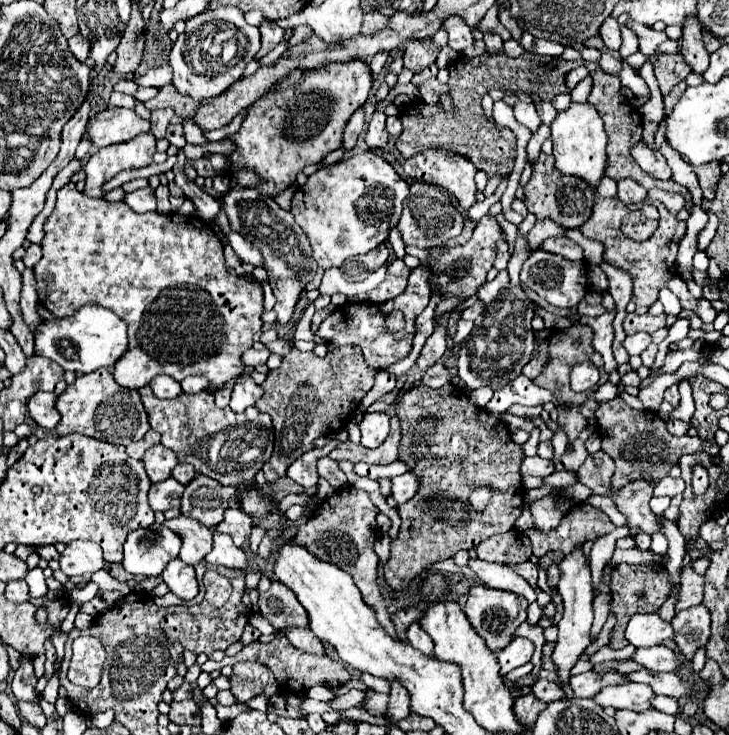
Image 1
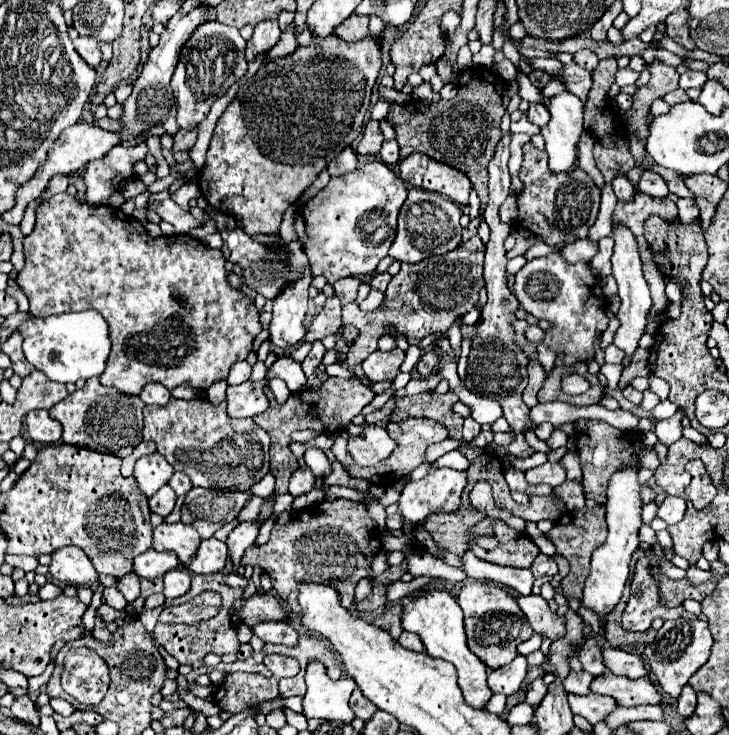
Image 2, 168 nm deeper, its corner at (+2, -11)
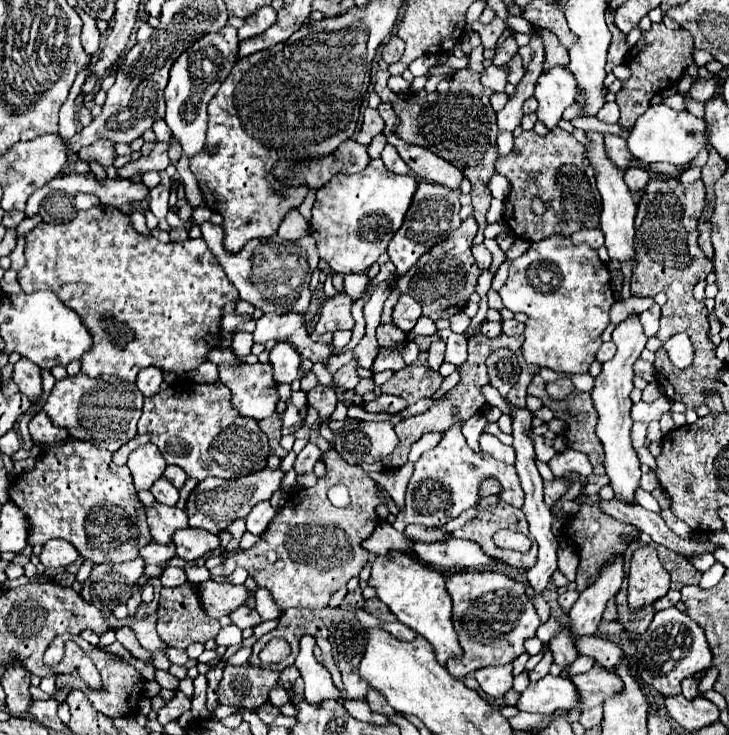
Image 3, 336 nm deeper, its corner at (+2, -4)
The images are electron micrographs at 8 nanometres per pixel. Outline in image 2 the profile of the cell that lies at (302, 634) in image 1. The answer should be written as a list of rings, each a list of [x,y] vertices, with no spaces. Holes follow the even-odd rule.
[[[264,622],[264,624],[256,624],[252,628],[252,632],[260,640],[264,640],[264,642],[286,644],[286,646],[296,646],[298,644],[298,632],[288,622]]]

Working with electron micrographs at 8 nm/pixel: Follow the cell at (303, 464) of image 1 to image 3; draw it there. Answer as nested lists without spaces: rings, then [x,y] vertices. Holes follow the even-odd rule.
[[[308,443],[296,457],[296,465],[294,469],[298,471],[298,475],[304,475],[304,473],[310,473],[314,469],[314,463],[320,459],[322,451],[318,449],[318,445],[314,443]]]

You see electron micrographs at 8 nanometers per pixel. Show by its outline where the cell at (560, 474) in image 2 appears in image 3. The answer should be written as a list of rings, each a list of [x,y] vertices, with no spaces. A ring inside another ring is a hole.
[[[564,449],[562,453],[558,453],[548,465],[556,477],[564,477],[572,471],[586,475],[586,477],[592,475],[592,463],[590,463],[588,455],[584,455],[580,451],[572,451],[572,449]]]

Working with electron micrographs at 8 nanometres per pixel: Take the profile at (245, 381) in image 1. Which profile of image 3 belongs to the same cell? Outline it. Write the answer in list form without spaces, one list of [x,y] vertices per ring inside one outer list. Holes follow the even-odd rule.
[[[222,363],[218,365],[218,379],[232,391],[232,405],[246,417],[262,421],[276,411],[280,397],[276,383],[272,381],[272,367],[268,363]]]

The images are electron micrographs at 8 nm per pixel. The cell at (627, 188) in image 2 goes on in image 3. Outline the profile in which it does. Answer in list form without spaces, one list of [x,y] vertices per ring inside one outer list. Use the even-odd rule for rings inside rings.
[[[604,135],[604,143],[606,143],[606,153],[608,157],[616,163],[618,169],[626,171],[632,157],[628,157],[628,149],[626,149],[626,139],[620,135]]]

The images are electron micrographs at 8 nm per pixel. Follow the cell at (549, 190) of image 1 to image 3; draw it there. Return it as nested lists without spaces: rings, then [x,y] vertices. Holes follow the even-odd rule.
[[[560,127],[552,129],[546,137],[536,135],[536,131],[522,131],[520,137],[514,139],[514,149],[508,157],[496,159],[496,171],[504,175],[510,181],[510,195],[504,201],[504,223],[510,227],[510,231],[526,241],[540,241],[552,233],[560,233],[570,237],[572,233],[580,229],[594,229],[600,223],[600,195],[596,189],[596,179],[592,173],[592,167],[588,161],[584,161],[584,149],[582,143],[578,143],[568,131],[562,131]],[[534,197],[540,197],[546,203],[546,213],[542,217],[534,215],[530,211],[530,203]]]

